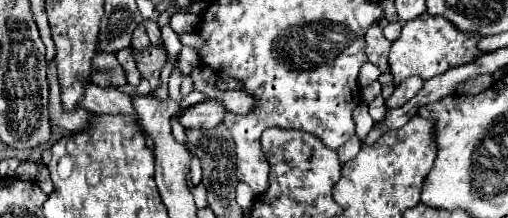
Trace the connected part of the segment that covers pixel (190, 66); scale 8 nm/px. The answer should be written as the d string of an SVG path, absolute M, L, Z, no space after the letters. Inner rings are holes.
M181 50L179 56L180 70L183 75L191 75L198 67L200 60L196 50Z

